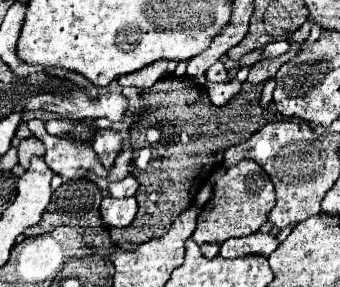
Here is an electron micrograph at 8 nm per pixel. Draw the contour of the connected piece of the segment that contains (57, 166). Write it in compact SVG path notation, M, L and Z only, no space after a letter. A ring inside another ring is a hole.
M29 120L27 126L33 132L33 136L45 144L47 154L43 160L55 174L65 176L69 180L79 180L85 178L87 172L101 166L95 150L83 150L83 146L75 146L75 140L47 134L45 122Z

